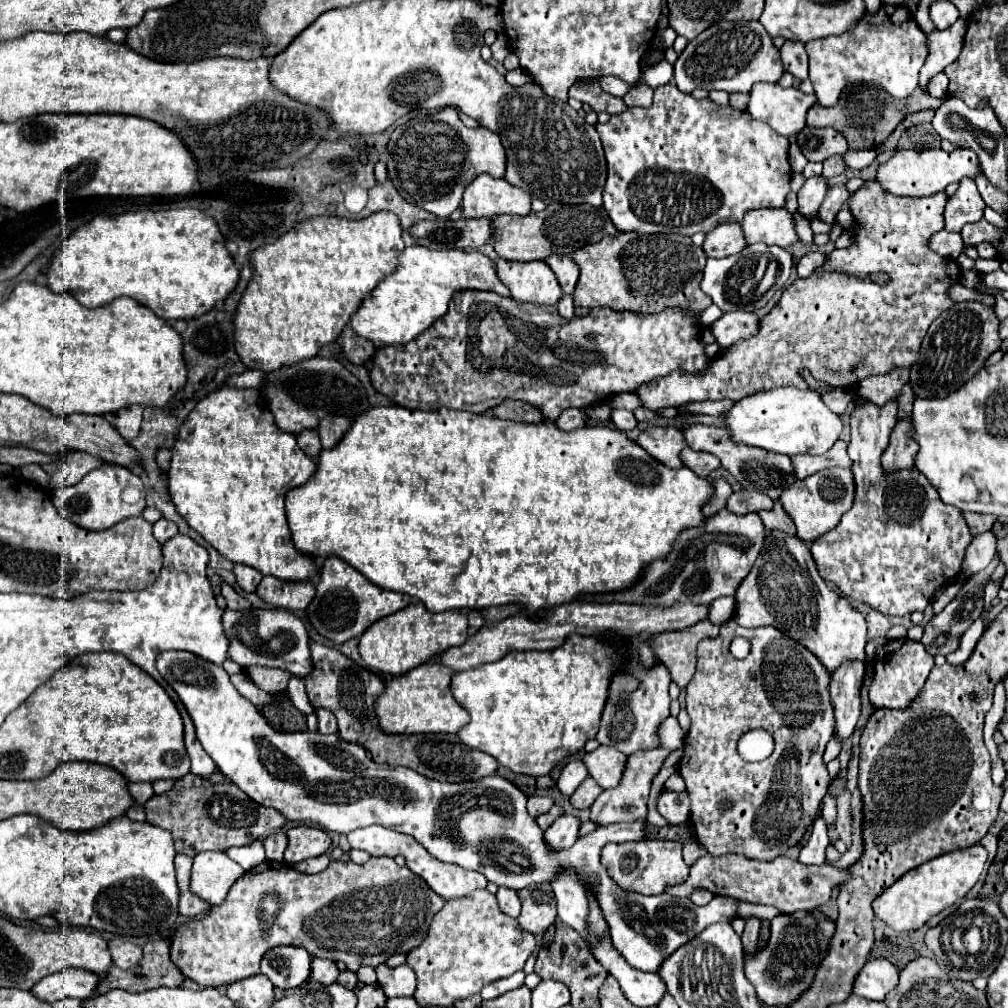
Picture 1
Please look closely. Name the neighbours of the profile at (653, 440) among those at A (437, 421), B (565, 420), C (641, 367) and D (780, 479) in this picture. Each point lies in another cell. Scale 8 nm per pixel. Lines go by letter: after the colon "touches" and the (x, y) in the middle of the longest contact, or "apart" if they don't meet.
A: touches (655, 458)
B: apart
C: apart
D: touches (683, 436)

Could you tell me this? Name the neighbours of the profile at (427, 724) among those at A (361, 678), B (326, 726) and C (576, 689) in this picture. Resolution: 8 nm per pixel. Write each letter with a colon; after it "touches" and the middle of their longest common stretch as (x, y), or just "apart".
A: touches (402, 733)
B: apart
C: touches (457, 703)

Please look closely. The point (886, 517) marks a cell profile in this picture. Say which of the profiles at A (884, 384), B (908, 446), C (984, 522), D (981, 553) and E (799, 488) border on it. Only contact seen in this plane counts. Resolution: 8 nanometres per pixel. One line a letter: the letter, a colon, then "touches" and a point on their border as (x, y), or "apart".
A: touches (881, 406)
B: touches (886, 448)
C: touches (966, 523)
D: touches (963, 556)
E: touches (846, 512)

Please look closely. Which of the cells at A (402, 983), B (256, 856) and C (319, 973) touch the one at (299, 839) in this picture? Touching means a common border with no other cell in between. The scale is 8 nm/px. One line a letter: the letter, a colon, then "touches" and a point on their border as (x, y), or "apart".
A: apart
B: apart
C: apart

